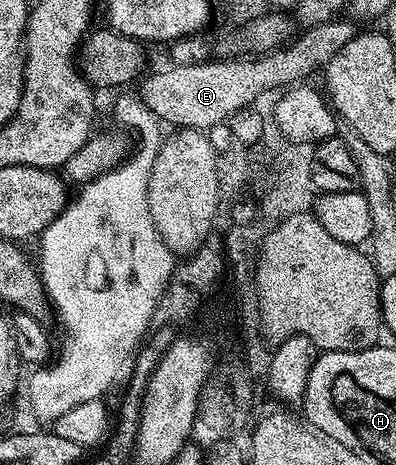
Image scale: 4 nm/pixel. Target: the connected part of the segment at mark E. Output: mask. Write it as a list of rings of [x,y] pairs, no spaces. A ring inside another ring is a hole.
[[[335,17],[327,23],[305,28],[298,40],[295,38],[283,49],[263,54],[255,62],[248,60],[251,59],[248,57],[215,58],[214,63],[186,61],[178,65],[182,67],[170,67],[155,75],[147,74],[141,80],[141,101],[163,124],[171,123],[171,128],[187,127],[209,132],[211,127],[230,120],[232,113],[255,104],[265,91],[273,87],[284,89],[289,85],[301,84],[317,67],[318,70],[325,68],[327,61],[336,57],[336,53],[348,45],[356,33],[356,27],[352,25],[354,23],[349,18],[342,18],[346,17]]]

